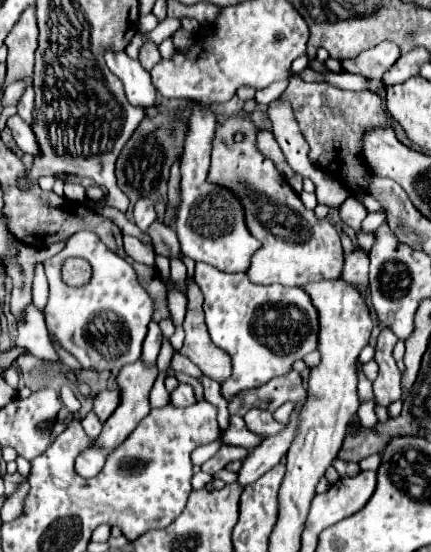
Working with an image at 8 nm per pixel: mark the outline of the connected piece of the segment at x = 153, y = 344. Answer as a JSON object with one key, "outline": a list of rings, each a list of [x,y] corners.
{"outline":[[[149,322],[149,332],[147,332],[147,338],[143,342],[143,360],[145,364],[153,364],[157,360],[157,354],[159,354],[159,348],[161,348],[161,340],[163,340],[163,334],[161,334],[161,328],[157,322]]]}

